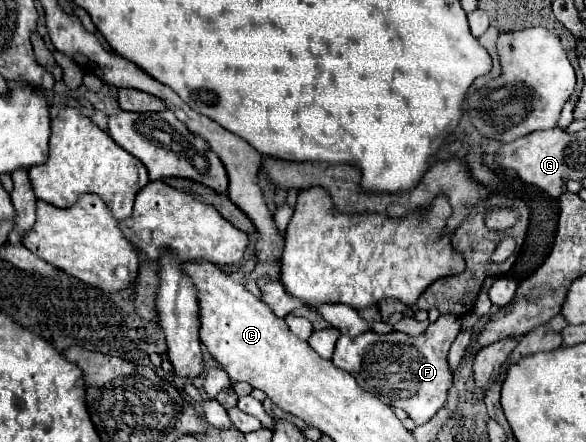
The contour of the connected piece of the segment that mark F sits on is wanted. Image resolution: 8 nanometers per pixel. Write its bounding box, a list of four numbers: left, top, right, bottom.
[332,315,460,425]

